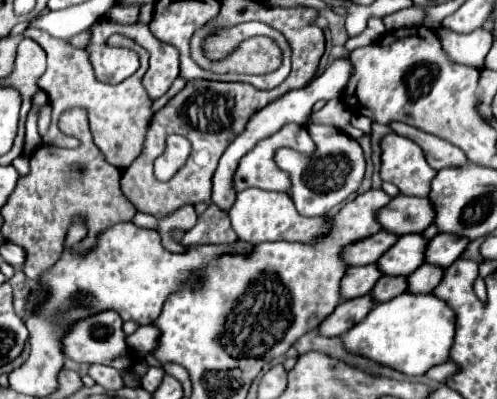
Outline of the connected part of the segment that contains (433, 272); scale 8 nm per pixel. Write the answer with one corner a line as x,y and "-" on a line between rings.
423,264
413,274
407,276
407,280
409,280
407,292
409,294
431,294
433,288
439,284
441,276
443,276
443,268

